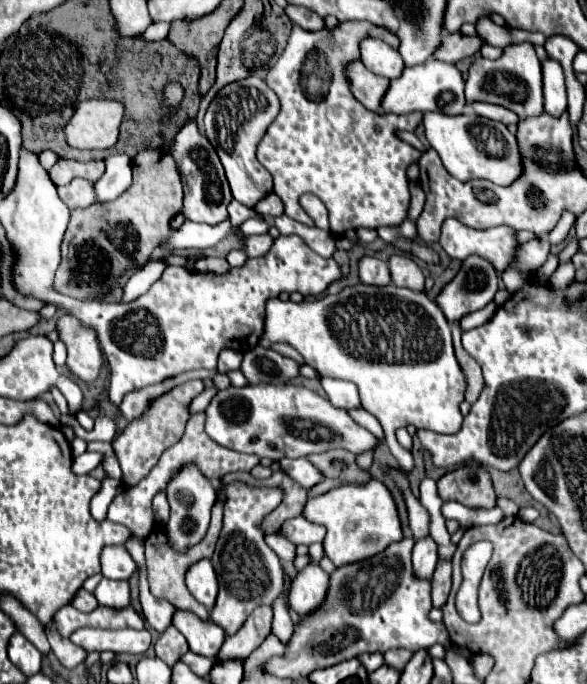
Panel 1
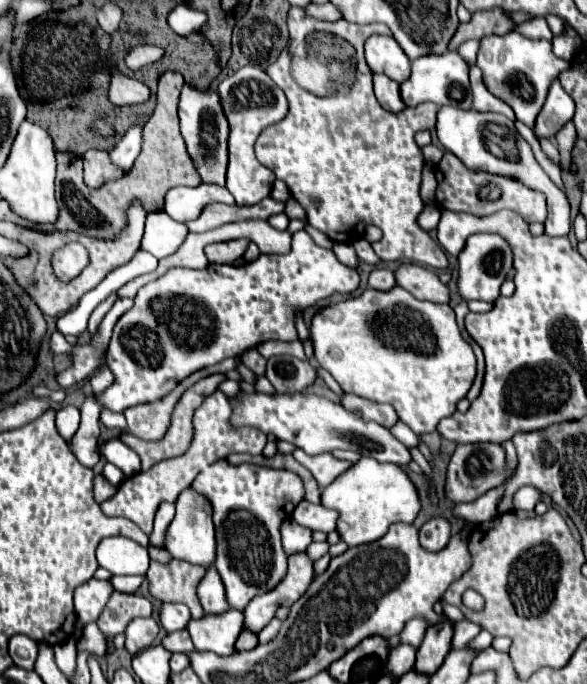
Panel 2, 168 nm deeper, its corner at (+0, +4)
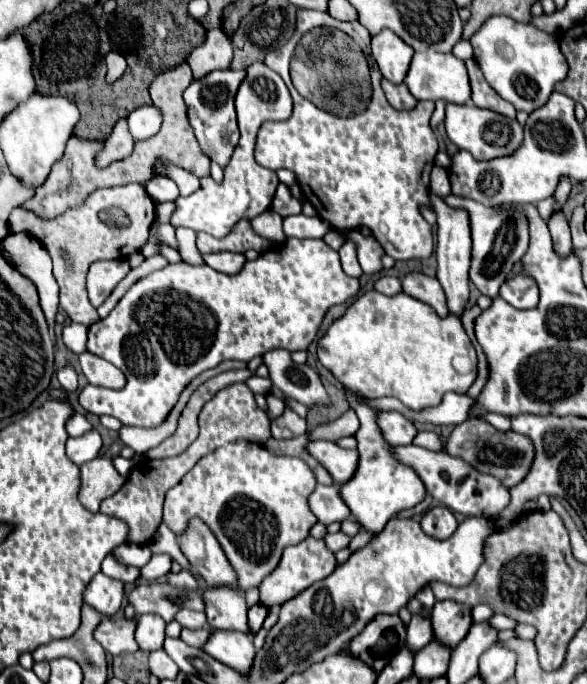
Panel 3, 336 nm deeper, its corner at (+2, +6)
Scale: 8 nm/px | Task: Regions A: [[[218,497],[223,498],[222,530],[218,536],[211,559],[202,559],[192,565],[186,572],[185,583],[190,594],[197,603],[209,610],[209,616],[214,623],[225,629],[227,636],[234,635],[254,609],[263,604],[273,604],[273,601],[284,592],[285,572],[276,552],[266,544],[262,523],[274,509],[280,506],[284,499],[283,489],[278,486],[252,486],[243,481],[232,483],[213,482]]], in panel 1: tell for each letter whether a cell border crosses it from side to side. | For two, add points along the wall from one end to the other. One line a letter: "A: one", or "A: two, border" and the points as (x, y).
A: two, border (209, 559), (218, 584), (218, 592), (211, 610)

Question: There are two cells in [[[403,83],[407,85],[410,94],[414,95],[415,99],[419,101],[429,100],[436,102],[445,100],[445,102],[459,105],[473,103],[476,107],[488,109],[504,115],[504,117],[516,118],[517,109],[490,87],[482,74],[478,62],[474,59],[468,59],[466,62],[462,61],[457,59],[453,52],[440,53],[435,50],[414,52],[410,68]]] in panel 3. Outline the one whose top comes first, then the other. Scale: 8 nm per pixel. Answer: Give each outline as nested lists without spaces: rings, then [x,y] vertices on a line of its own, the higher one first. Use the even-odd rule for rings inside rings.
[[[435,50],[414,52],[410,68],[403,82],[415,99],[436,102],[445,100],[459,105],[471,104],[471,85],[465,61],[457,59],[453,52],[440,53]]]
[[[468,59],[465,65],[471,85],[471,102],[473,105],[504,115],[504,117],[516,118],[517,109],[490,87],[478,62],[474,59]]]

